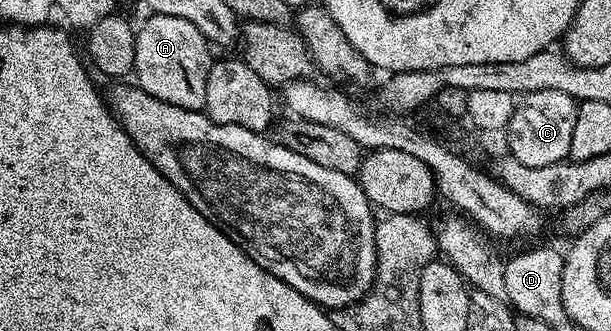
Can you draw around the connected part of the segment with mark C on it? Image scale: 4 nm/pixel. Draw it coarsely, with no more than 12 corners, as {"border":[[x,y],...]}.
{"border":[[563,90],[517,100],[503,139],[523,166],[562,163],[578,101]]}

